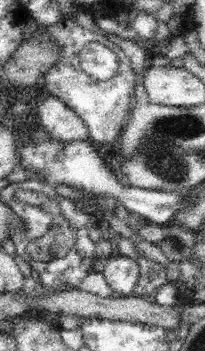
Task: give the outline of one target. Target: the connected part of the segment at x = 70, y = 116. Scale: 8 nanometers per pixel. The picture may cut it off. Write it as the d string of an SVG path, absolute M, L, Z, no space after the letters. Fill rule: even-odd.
M44 91L43 98L32 99L32 103L37 103L34 108L35 116L40 118L40 123L50 135L50 139L58 141L90 141L88 131L82 120L68 105L60 98Z

